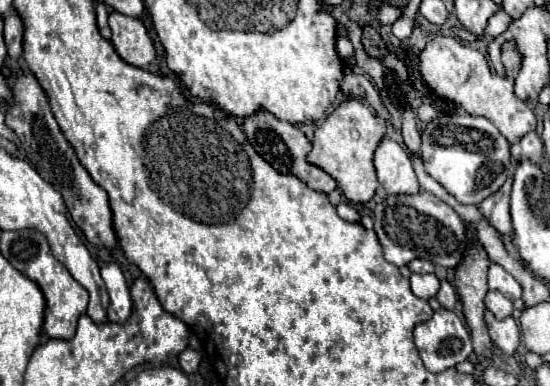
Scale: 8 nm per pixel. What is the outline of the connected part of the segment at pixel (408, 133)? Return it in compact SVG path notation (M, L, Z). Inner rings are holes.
M404 106L402 110L402 138L404 138L404 144L410 152L414 152L416 156L418 150L420 150L420 132L416 130L416 120L414 120L414 114L412 114L412 108L410 106Z

